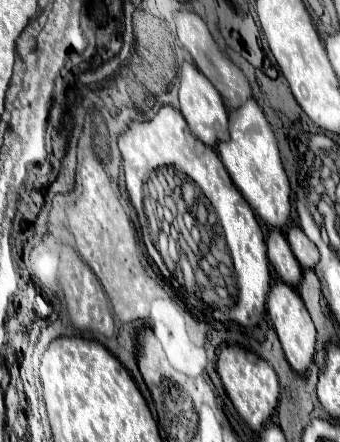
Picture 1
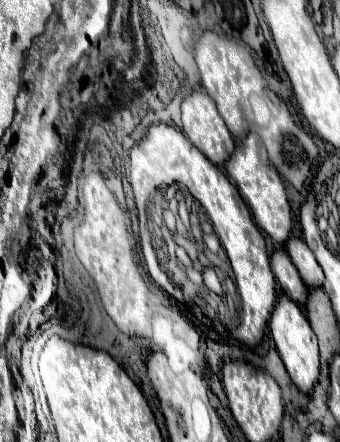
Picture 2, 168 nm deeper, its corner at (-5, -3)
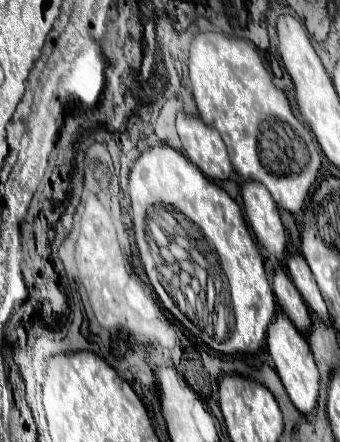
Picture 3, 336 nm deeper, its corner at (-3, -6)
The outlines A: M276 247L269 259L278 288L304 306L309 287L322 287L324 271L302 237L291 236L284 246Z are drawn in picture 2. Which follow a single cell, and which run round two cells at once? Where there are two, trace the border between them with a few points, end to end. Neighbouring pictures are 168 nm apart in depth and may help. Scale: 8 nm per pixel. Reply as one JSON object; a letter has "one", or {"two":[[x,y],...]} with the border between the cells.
{"A":{"two":[[284,246],[302,281],[308,287]]}}

